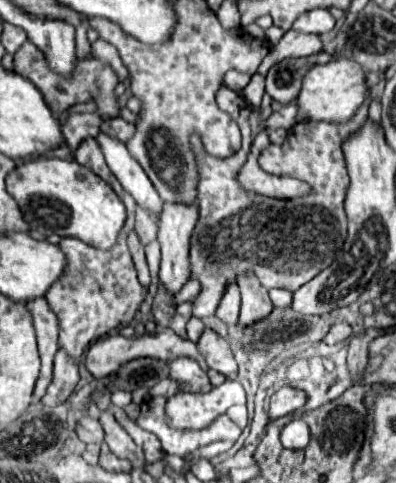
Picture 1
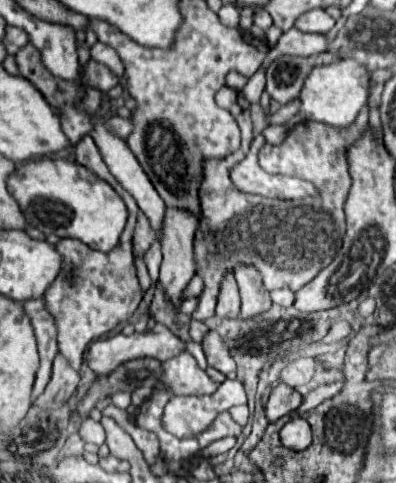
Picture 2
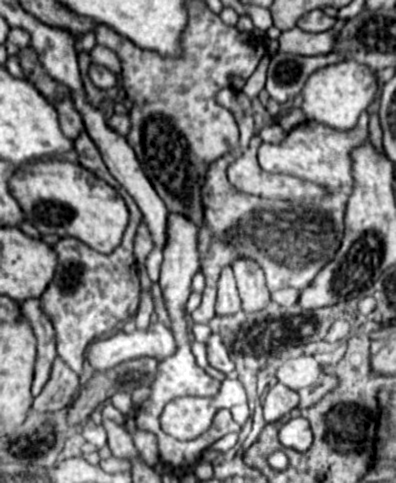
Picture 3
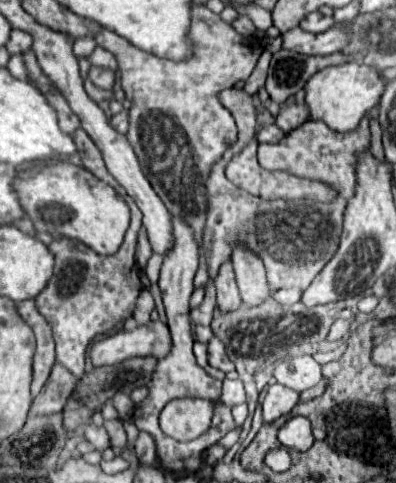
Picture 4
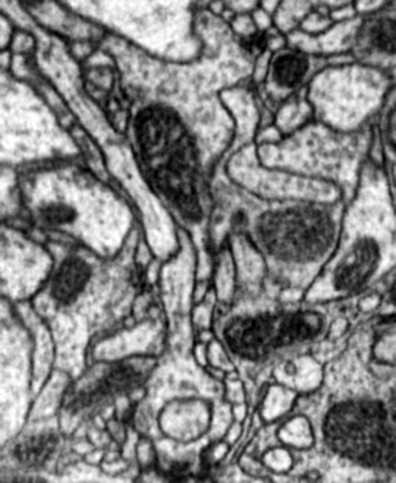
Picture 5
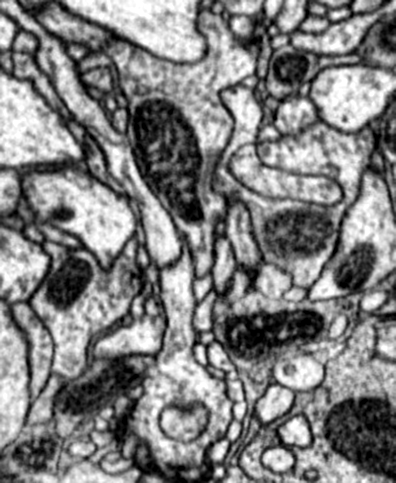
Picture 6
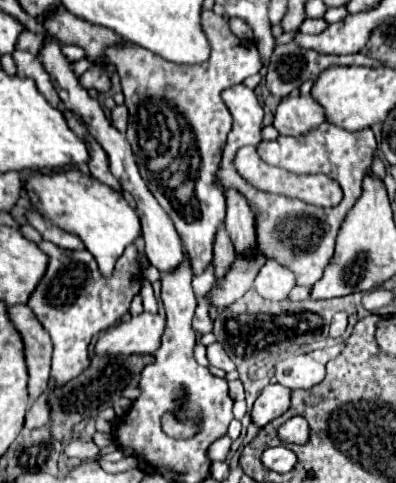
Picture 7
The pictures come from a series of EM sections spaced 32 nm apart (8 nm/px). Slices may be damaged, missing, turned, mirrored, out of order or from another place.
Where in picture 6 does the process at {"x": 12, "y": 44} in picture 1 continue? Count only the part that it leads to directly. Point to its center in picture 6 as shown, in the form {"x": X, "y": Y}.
{"x": 25, "y": 42}

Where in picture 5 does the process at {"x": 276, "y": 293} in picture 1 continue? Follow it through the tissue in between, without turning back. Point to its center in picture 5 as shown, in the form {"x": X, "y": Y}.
{"x": 289, "y": 295}

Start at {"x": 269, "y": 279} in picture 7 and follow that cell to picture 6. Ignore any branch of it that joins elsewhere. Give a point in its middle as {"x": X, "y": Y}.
{"x": 273, "y": 283}

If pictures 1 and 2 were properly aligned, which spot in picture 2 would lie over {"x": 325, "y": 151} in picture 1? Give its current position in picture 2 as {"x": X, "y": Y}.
{"x": 325, "y": 151}

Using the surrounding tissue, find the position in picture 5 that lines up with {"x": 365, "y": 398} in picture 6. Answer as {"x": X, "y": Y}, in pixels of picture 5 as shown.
{"x": 365, "y": 398}

